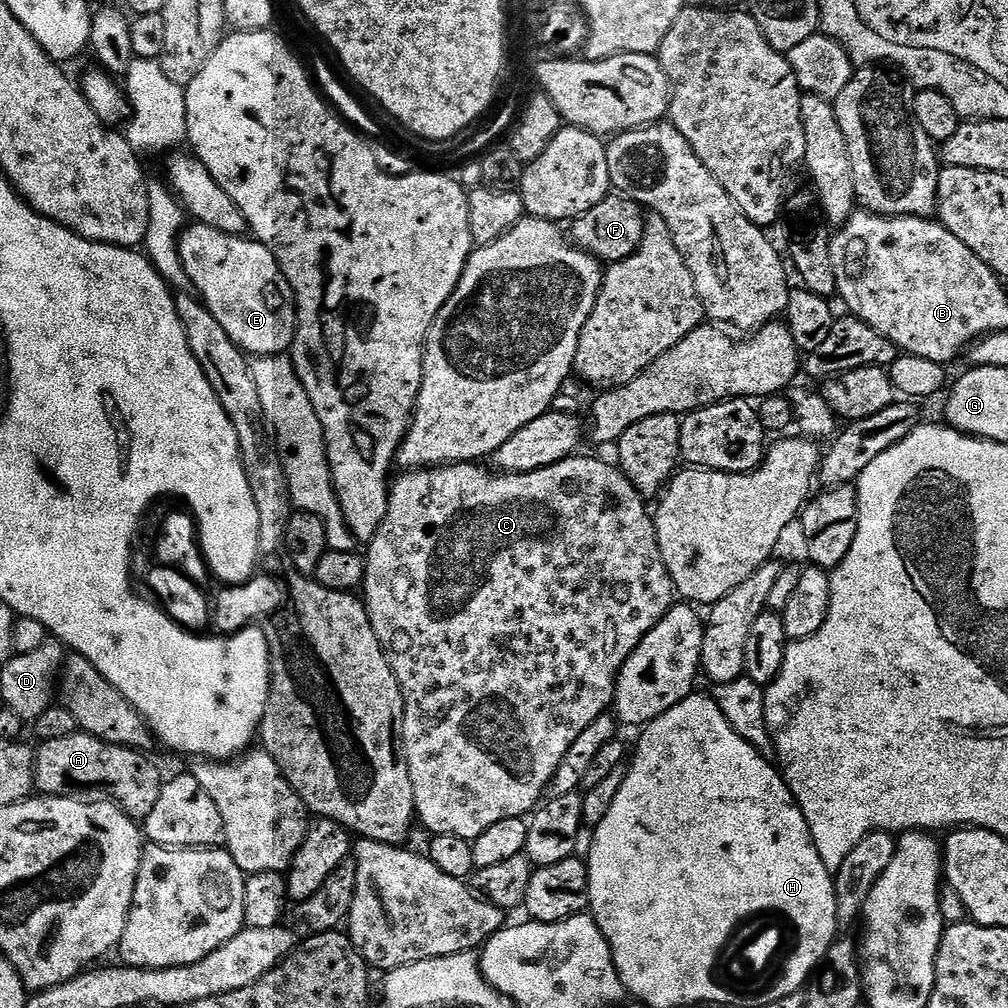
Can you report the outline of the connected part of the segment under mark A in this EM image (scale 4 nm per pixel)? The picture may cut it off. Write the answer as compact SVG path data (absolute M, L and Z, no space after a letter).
M76 731L74 734L66 734L66 738L54 738L53 740L43 741L36 748L36 787L35 791L37 793L43 794L45 796L67 796L69 794L103 794L105 797L111 798L116 801L117 804L123 808L125 814L130 817L130 819L135 820L137 822L143 822L143 820L148 817L150 814L150 810L154 810L154 805L158 802L158 798L162 794L162 790L164 789L166 783L166 776L163 776L160 773L160 768L155 764L154 761L148 757L148 754L145 754L143 751L137 750L135 748L127 748L126 746L122 746L121 744L111 744L110 742L106 742L102 738L98 738L97 736L91 736L89 732L81 732Z

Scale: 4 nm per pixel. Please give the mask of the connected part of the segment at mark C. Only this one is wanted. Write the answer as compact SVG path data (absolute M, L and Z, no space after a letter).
M584 455L568 456L562 462L554 462L554 466L546 466L542 470L534 470L533 472L497 471L496 476L491 476L483 468L485 465L480 462L446 464L435 468L417 468L405 471L400 474L404 476L398 477L399 475L397 475L391 481L386 518L382 522L382 526L378 526L374 538L367 541L368 552L366 551L364 562L366 574L362 585L362 599L364 607L368 609L370 622L374 626L374 634L379 638L380 645L387 652L388 660L392 663L392 669L398 678L400 688L404 691L402 759L408 764L410 782L414 786L416 820L419 823L424 823L425 830L432 836L454 834L458 838L474 841L482 834L482 830L494 826L494 822L502 822L506 818L527 817L545 799L548 783L551 782L558 770L558 762L562 762L562 758L566 758L566 750L570 750L570 746L574 746L578 734L582 734L582 730L586 730L586 726L590 726L590 722L594 722L594 718L605 715L613 707L616 698L616 676L619 674L621 666L626 662L626 658L630 658L630 654L638 646L638 642L642 642L642 638L646 638L646 634L656 625L656 622L672 609L674 603L672 579L666 570L666 562L660 553L653 513L650 508L644 505L647 504L645 497L641 496L640 491L624 477L624 473L615 463L607 464L604 460L595 460L592 456Z

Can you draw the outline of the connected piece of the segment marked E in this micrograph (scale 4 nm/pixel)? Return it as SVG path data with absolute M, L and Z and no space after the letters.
M189 223L181 231L178 241L180 246L180 264L187 274L195 295L218 318L222 330L230 334L230 338L249 357L278 356L287 353L296 341L296 293L288 285L280 264L270 254L270 250L255 238L247 235L231 236L222 230L214 230L214 226Z

